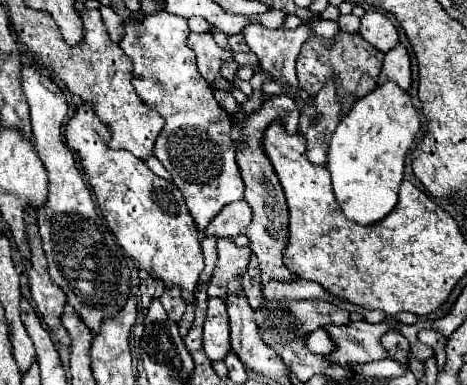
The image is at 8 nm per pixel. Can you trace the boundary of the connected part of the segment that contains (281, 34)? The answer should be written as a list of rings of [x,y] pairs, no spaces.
[[[249,24],[243,30],[243,38],[249,44],[251,52],[259,58],[259,64],[263,66],[263,70],[267,70],[273,76],[273,80],[277,80],[281,84],[287,84],[287,86],[293,86],[293,92],[295,92],[295,88],[297,88],[295,62],[299,58],[299,52],[301,52],[303,42],[309,38],[309,32],[311,32],[309,30],[309,24],[301,24],[295,30],[285,30],[285,28],[271,30],[271,28],[265,28],[261,24]]]

